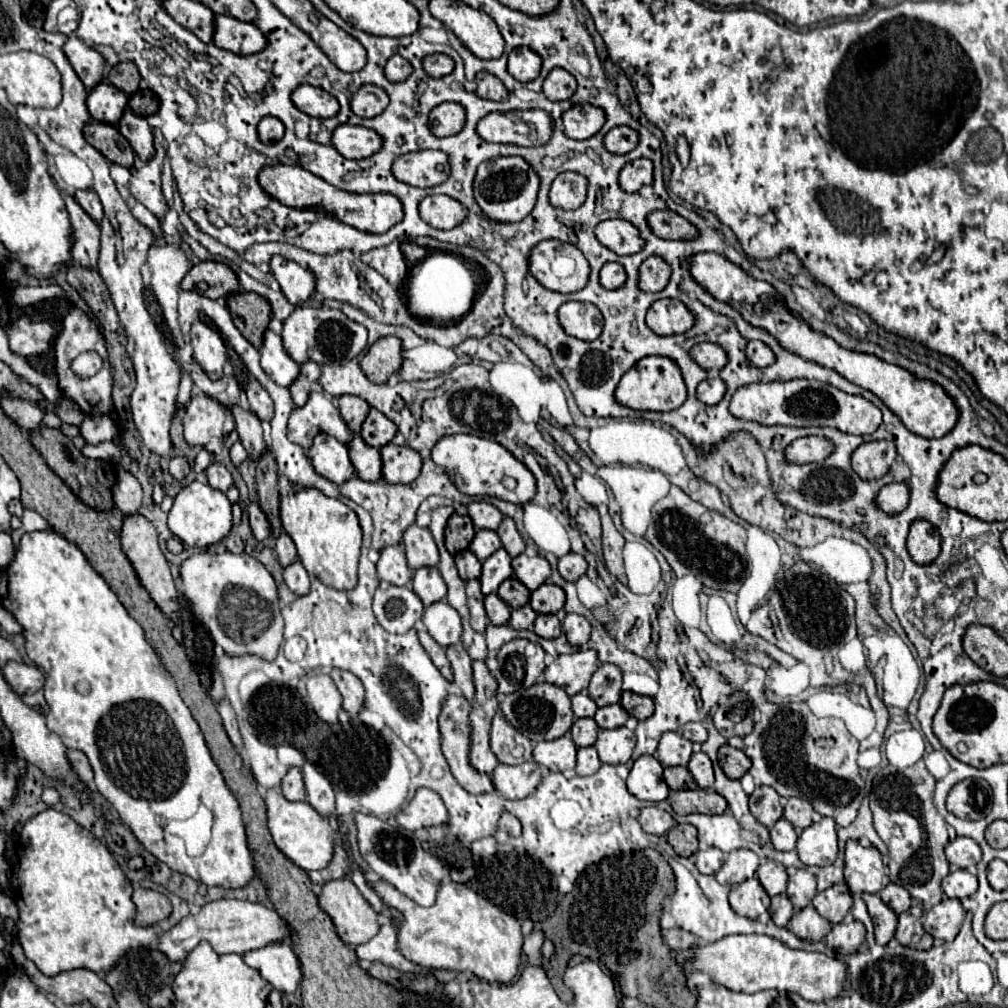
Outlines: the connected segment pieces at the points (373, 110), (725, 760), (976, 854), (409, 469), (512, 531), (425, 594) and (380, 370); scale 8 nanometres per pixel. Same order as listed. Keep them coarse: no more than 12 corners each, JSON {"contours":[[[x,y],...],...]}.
{"contours":[[[362,85],[350,107],[358,117],[376,117],[390,103],[378,85]],[[722,745],[718,763],[722,771],[740,779],[750,769],[744,751]],[[956,837],[946,845],[952,867],[978,863],[982,851],[974,839]],[[388,443],[382,477],[388,483],[412,483],[422,457],[408,445]],[[504,517],[496,533],[510,557],[524,553],[526,545],[512,517]],[[438,567],[416,569],[414,593],[426,607],[446,597]],[[382,337],[360,367],[372,383],[386,383],[402,367],[402,341]]]}

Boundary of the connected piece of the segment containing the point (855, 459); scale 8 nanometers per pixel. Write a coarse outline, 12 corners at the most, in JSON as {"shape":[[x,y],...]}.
{"shape":[[862,443],[852,469],[866,481],[880,479],[896,459],[894,443]]}

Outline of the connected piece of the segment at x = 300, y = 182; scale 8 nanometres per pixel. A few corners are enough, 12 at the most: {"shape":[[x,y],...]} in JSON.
{"shape":[[298,165],[264,167],[260,185],[290,207],[322,205],[340,221],[386,233],[396,195],[334,189]]}

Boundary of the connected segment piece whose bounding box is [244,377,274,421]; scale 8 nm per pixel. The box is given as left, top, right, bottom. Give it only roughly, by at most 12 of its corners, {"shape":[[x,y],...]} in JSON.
{"shape":[[250,377],[246,395],[250,409],[270,421],[274,407],[268,391]]}

